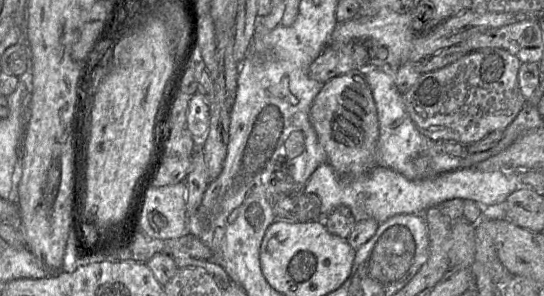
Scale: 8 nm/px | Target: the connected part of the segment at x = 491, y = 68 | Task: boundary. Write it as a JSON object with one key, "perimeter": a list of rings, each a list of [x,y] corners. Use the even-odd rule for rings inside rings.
{"perimeter":[[[483,48],[430,73],[421,74],[402,95],[405,108],[418,128],[433,141],[470,145],[492,132],[509,127],[524,109],[518,72],[521,61],[507,50]]]}

